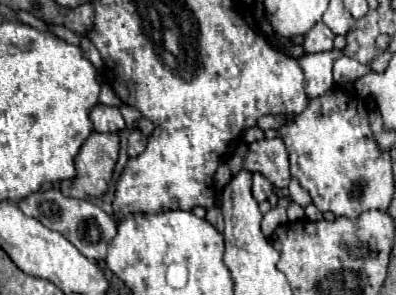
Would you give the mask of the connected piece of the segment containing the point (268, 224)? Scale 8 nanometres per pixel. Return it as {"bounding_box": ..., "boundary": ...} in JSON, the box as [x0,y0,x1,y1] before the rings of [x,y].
{"bounding_box":[262,198,290,238],"boundary":[[[286,198],[286,200],[280,200],[276,208],[272,208],[270,212],[264,214],[264,218],[262,218],[262,234],[264,234],[266,238],[270,238],[272,232],[274,232],[280,224],[286,222],[286,206],[288,206],[288,202],[290,202],[288,198]]]}

